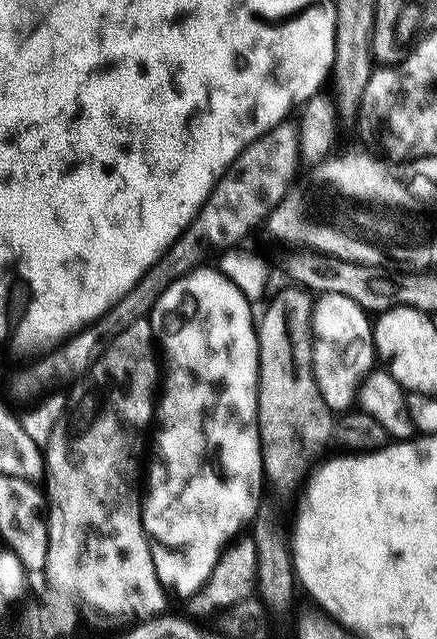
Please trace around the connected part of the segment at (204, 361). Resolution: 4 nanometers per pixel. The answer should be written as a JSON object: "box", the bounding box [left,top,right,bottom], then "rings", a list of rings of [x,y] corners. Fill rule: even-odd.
{"box":[144,266,264,597],"rings":[[[203,266],[194,269],[184,278],[172,282],[164,294],[160,294],[160,302],[150,311],[154,319],[154,328],[158,328],[158,336],[162,336],[162,344],[166,344],[166,352],[174,356],[174,364],[170,364],[170,384],[166,387],[166,400],[162,404],[162,436],[158,436],[158,460],[154,460],[154,480],[150,480],[150,504],[144,504],[146,509],[146,528],[158,536],[162,547],[152,551],[152,562],[167,593],[178,596],[197,597],[208,582],[220,554],[239,535],[242,527],[249,525],[254,519],[260,503],[258,491],[264,484],[262,469],[262,443],[258,433],[258,330],[255,313],[250,313],[251,301],[246,299],[227,276],[222,275],[217,267]]]}

